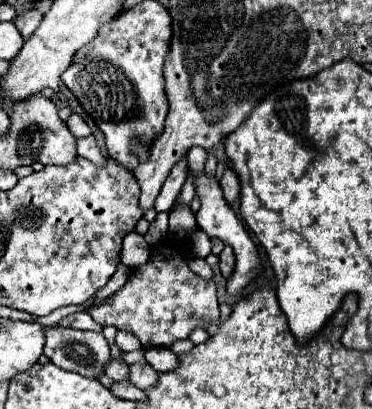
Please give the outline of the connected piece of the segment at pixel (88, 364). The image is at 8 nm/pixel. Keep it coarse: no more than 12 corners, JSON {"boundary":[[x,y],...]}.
{"boundary":[[46,326],[52,364],[90,378],[110,346],[102,332]]}

